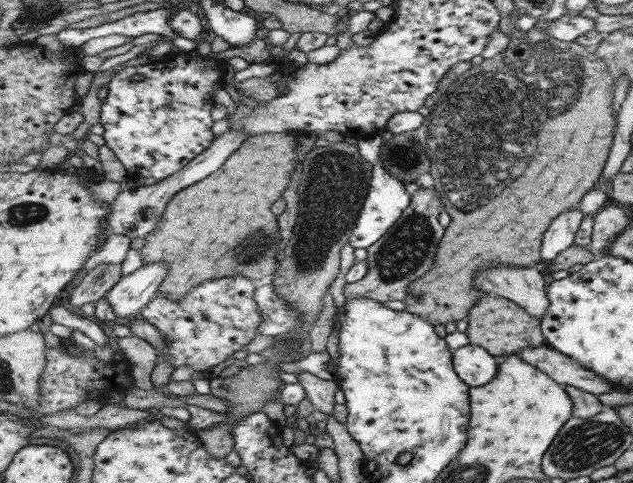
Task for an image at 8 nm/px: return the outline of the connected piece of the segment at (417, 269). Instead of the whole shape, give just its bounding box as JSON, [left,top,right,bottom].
[343,174,447,302]

